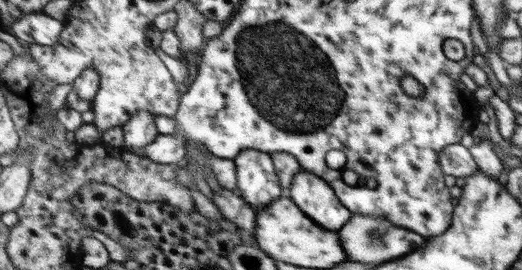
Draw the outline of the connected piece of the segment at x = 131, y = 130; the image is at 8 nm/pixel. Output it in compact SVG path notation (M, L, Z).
M140 110L133 120L123 126L126 135L126 150L145 149L159 139L161 131L156 123L156 115L148 110Z

